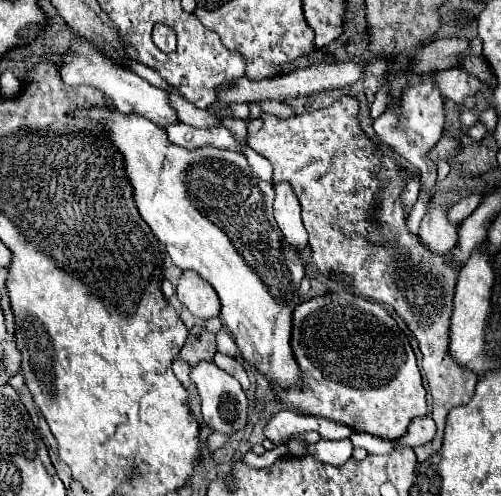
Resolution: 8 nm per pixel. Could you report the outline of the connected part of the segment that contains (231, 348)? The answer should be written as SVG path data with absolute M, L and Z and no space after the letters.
M222 328L222 332L216 336L216 342L218 342L218 352L220 354L226 354L230 358L236 358L238 356L238 346L232 340L232 336L226 332L226 328Z

